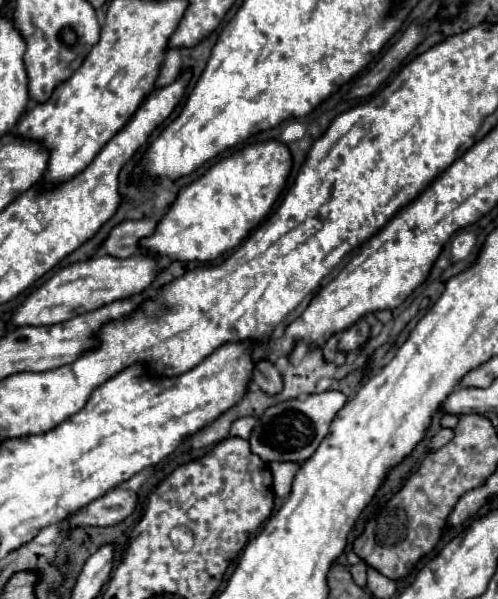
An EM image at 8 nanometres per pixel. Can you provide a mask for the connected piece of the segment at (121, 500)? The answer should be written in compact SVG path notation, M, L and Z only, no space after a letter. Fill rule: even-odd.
M117 487L105 493L103 497L91 501L83 509L79 509L75 515L65 519L61 525L63 529L83 527L83 525L99 525L99 527L117 525L119 521L123 521L125 517L133 513L135 505L137 505L135 491L125 491Z

